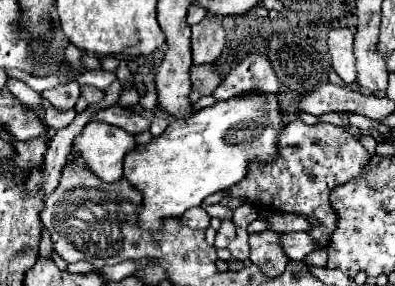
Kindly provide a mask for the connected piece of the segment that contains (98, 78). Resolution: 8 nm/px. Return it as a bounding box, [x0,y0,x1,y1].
[77,69,115,89]

